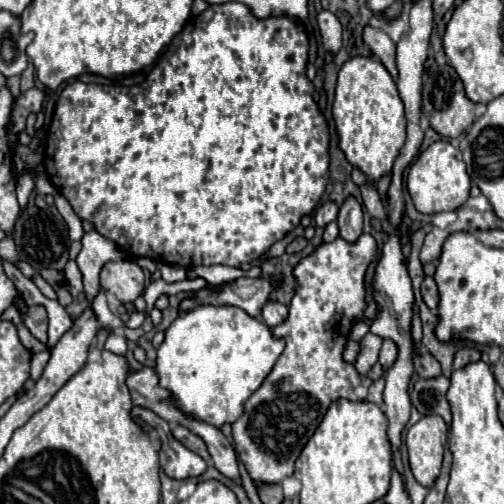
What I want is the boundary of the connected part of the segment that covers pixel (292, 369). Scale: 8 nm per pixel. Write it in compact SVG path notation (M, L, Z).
M362 234L354 244L336 238L330 244L320 244L294 268L298 288L290 314L272 330L276 338L284 338L286 348L262 386L244 404L244 414L232 424L234 448L254 484L280 484L292 476L294 462L320 426L328 406L338 398L356 400L354 388L360 384L360 376L352 364L342 360L342 350L348 328L354 320L362 320L364 274L374 254L376 242L370 234Z

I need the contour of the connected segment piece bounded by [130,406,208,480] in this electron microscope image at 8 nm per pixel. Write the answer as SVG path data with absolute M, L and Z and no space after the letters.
M134 406L130 414L132 414L132 418L144 420L148 426L152 426L160 434L160 442L162 442L160 466L166 472L166 476L186 480L186 478L198 478L200 474L206 472L206 468L208 468L206 462L200 456L196 456L196 452L184 448L184 444L180 444L172 436L170 424L166 420L156 416L152 410L140 408L140 406Z

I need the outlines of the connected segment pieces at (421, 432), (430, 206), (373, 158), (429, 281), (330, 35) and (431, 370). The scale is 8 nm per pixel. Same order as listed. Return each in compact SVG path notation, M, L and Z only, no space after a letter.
M422 416L406 434L412 474L426 488L430 488L440 474L446 442L448 424L442 416Z
M438 140L430 144L410 166L406 178L406 188L410 192L410 198L416 210L422 214L438 214L438 212L460 208L470 196L470 186L472 184L462 160L462 152L446 140Z
M358 56L340 68L332 114L338 132L338 146L346 160L360 168L370 182L378 182L382 176L390 174L398 150L404 144L406 118L396 84L378 58Z
M426 276L422 282L422 300L428 304L428 308L432 308L432 312L436 312L438 290L436 290L436 282L432 276Z
M322 10L318 14L318 28L322 34L322 44L330 52L338 52L342 46L342 26L338 18L330 10Z
M422 352L422 356L414 356L414 368L422 378L436 378L442 374L438 360L430 352Z

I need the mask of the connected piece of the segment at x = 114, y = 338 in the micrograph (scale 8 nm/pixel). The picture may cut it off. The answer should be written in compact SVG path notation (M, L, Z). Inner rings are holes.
M112 332L105 342L104 349L125 356L128 349L127 341L123 335Z

